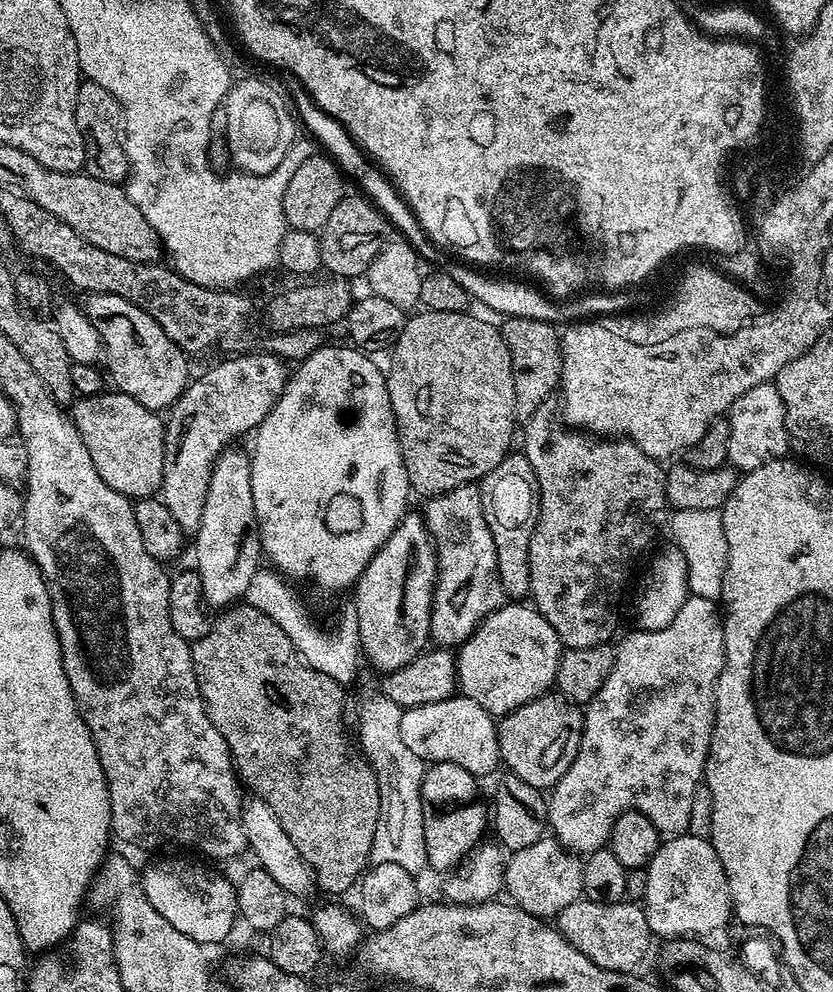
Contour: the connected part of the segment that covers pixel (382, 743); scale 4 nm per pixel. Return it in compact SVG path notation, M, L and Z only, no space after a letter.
M373 690L364 697L359 697L358 703L358 744L368 760L368 765L374 770L380 787L380 821L372 843L371 863L394 863L408 872L420 874L420 871L428 868L420 797L426 771L425 761L420 760L414 750L408 749L406 742L402 742L404 712L398 702L386 698L382 691Z

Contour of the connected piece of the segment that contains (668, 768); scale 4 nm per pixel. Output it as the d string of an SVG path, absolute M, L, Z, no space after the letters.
M689 595L688 600L682 602L682 610L678 610L678 614L674 614L674 622L670 622L670 626L662 626L662 630L635 631L630 633L621 644L615 645L616 657L614 666L610 670L610 678L606 678L606 682L602 682L602 690L598 690L596 698L583 709L584 729L582 730L582 742L578 746L578 754L574 758L570 770L566 770L566 774L562 774L562 778L550 789L550 795L547 797L548 826L551 835L560 843L561 848L567 848L568 851L577 854L597 852L599 848L605 847L612 833L614 822L627 812L644 814L646 818L650 818L650 822L654 822L654 826L665 837L685 835L690 826L690 810L693 809L694 792L704 779L704 767L716 721L716 683L724 669L724 621L718 611L717 601Z

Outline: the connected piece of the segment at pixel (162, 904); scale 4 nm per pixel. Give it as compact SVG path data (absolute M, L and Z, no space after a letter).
M160 860L143 869L142 883L150 906L154 906L154 910L174 926L174 930L182 930L186 938L194 938L194 942L209 946L222 943L231 934L232 927L238 924L238 913L234 885L223 871L215 872L207 868L212 866L204 864L191 864L188 860Z

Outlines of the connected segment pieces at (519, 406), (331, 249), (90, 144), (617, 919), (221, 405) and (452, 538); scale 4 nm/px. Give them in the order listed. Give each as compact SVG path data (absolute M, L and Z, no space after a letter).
M509 316L503 323L499 325L499 330L510 350L514 394L516 395L516 415L520 418L527 418L534 414L539 404L549 399L548 395L551 392L553 395L557 391L562 370L561 333L555 323L538 321L534 318Z
M345 194L334 206L330 218L326 218L326 226L318 233L322 250L323 271L336 278L363 277L367 273L370 262L382 250L386 237L390 232L387 216L363 194Z
M85 79L76 95L74 118L78 122L78 130L84 136L84 168L88 175L111 184L127 181L130 165L121 136L120 104L114 98L114 94L110 94L110 90L106 90L106 86Z
M586 899L575 900L566 910L562 910L554 918L554 927L594 966L602 966L615 972L632 972L644 960L648 947L654 943L654 937L643 907L636 902L607 904L606 902L590 902Z
M245 352L232 354L221 364L208 368L200 377L193 379L172 407L167 409L164 425L164 473L158 496L166 510L174 514L174 522L183 530L185 537L195 537L202 526L202 506L206 504L206 490L210 486L210 474L214 462L225 448L233 443L232 436L244 436L260 427L261 422L284 393L290 368L280 357L271 352Z
M463 484L446 494L427 497L423 504L424 525L436 550L436 583L432 589L429 633L437 645L452 650L468 640L474 629L505 603L506 597L498 578L498 554L494 554L494 534L490 534L490 526L486 526L482 498L476 484Z

